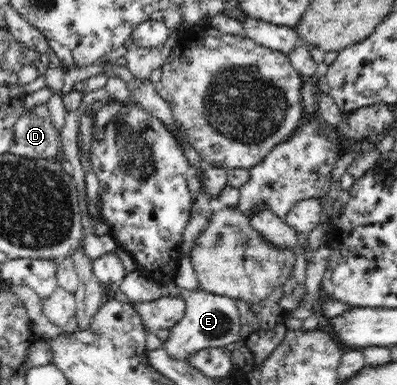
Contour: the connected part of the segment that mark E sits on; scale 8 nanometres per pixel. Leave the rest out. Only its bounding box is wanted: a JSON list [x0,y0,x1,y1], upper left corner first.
[162,291,242,359]

